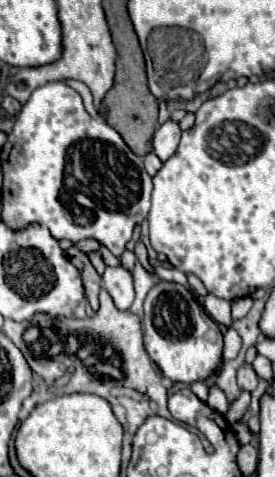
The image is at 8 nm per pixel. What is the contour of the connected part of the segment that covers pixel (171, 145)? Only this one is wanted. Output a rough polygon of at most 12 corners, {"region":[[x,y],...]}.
{"region":[[168,119],[154,133],[154,153],[168,161],[180,141],[180,127]]}

